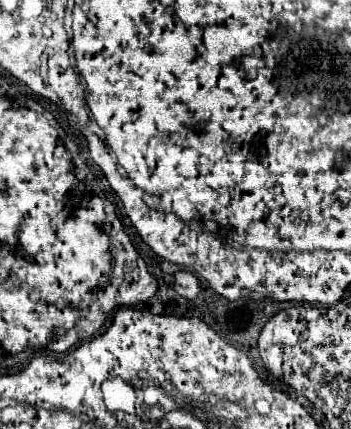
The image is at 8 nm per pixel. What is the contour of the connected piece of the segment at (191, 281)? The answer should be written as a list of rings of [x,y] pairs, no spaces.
[[[180,271],[174,277],[174,289],[178,295],[182,295],[184,299],[198,299],[200,291],[202,291],[202,283],[188,271]]]

